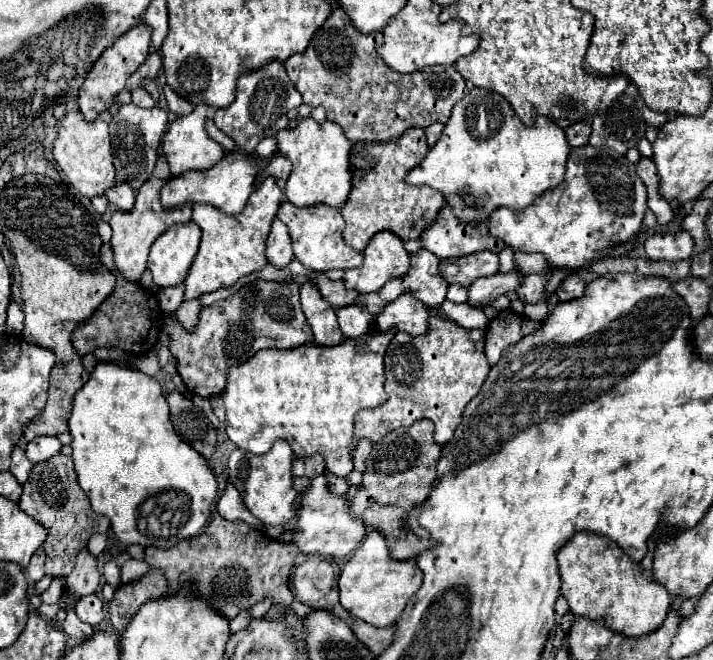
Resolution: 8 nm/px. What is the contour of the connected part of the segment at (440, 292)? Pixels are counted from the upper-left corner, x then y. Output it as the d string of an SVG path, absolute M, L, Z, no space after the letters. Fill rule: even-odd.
M417 250L411 254L407 274L389 280L379 290L379 296L383 302L393 302L397 296L409 292L425 306L439 308L445 302L447 288L449 284L439 276L439 260L427 250Z

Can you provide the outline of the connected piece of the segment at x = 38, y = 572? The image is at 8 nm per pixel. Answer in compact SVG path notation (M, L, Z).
M39 550L37 554L33 554L33 558L31 558L31 564L27 566L27 576L29 576L29 580L33 580L33 582L39 582L39 580L45 576L45 570L43 570L43 566L45 566L45 554Z

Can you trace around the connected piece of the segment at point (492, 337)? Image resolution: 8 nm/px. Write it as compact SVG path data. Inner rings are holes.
M503 310L497 314L497 318L493 318L487 326L487 342L485 342L485 354L489 364L493 366L495 362L499 362L501 352L519 342L521 338L525 338L527 334L535 332L537 326L541 326L541 322L533 322L525 316L515 314L513 310Z

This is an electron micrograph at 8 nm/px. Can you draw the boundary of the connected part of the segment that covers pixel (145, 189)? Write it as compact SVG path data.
M159 156L157 166L151 174L151 178L139 188L137 192L137 200L131 212L113 212L111 214L111 250L113 250L113 258L115 258L115 268L121 272L121 276L127 282L139 282L141 274L147 268L147 256L149 256L149 246L153 244L155 238L159 238L169 226L179 224L179 222L189 222L191 220L191 206L181 206L181 208L171 208L171 210L163 210L161 202L159 202L159 190L161 186L167 182L169 178L169 166L167 160L163 156Z

